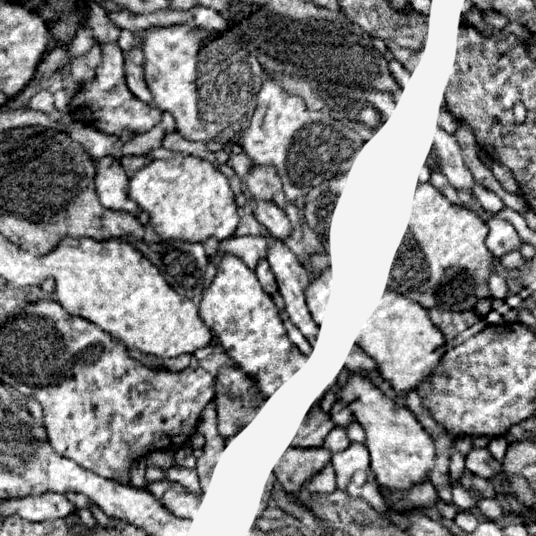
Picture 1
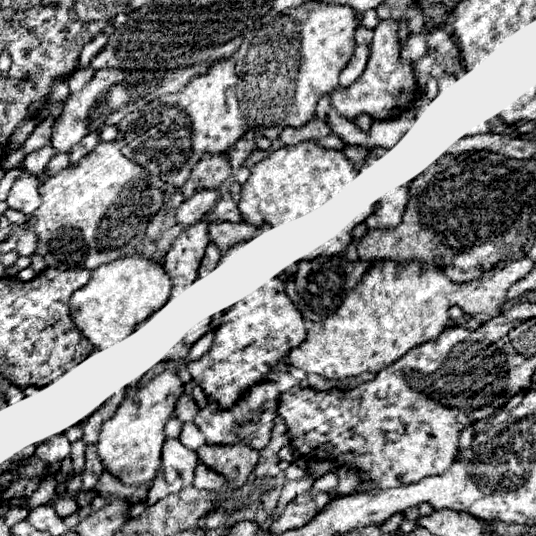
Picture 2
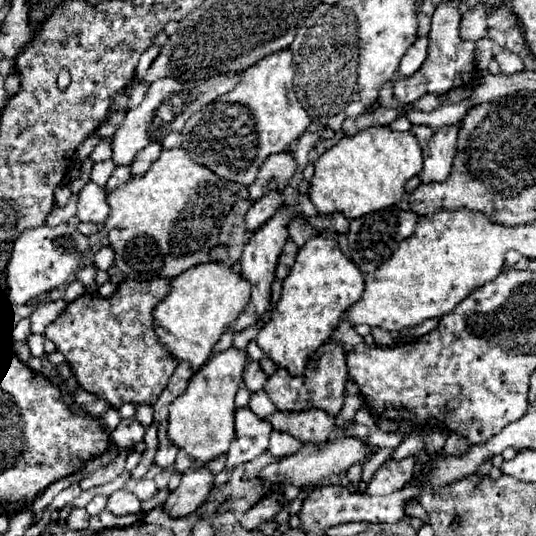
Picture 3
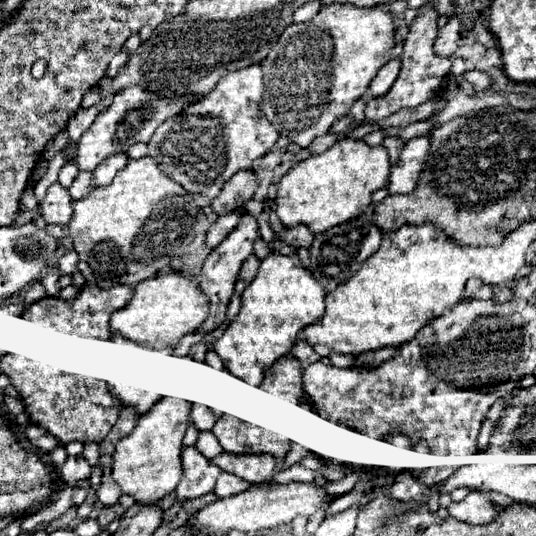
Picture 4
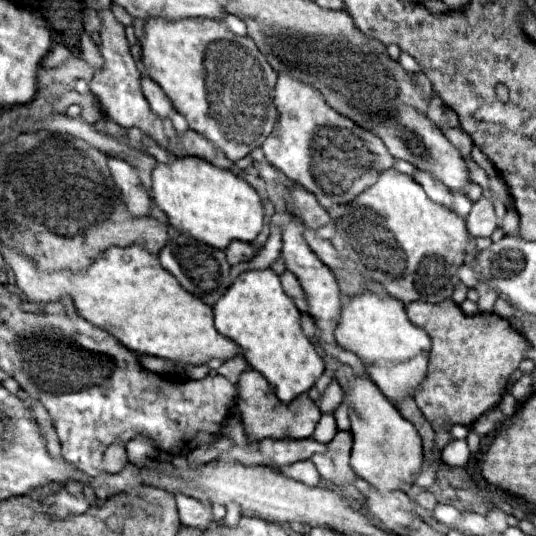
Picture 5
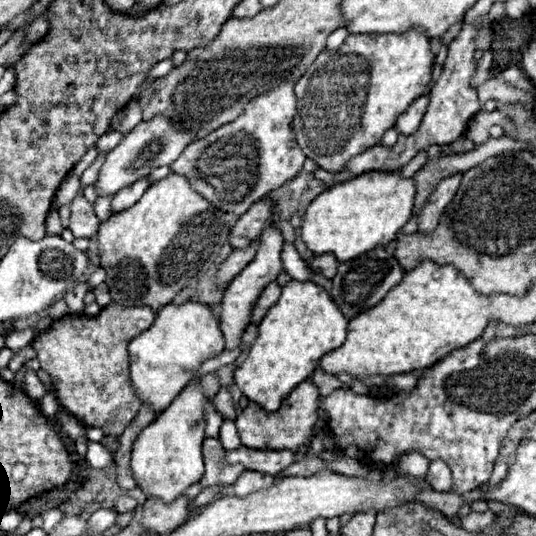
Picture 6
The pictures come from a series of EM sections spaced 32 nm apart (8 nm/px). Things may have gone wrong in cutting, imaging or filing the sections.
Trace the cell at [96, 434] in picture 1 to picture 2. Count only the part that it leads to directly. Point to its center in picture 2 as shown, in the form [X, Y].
[399, 425]

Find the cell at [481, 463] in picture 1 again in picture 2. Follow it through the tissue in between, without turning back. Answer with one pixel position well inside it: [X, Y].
[56, 448]

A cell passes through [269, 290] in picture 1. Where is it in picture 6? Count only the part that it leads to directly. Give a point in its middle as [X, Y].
[269, 297]

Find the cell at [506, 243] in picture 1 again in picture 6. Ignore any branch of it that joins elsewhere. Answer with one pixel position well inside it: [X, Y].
[83, 223]

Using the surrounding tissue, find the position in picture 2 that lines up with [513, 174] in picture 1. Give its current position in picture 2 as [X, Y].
[11, 131]

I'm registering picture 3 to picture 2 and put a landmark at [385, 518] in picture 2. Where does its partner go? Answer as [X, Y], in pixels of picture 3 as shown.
[472, 474]

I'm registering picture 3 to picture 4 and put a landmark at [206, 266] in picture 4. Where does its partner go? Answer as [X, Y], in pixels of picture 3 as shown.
[244, 255]

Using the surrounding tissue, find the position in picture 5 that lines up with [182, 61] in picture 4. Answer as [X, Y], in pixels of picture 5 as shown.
[356, 76]

